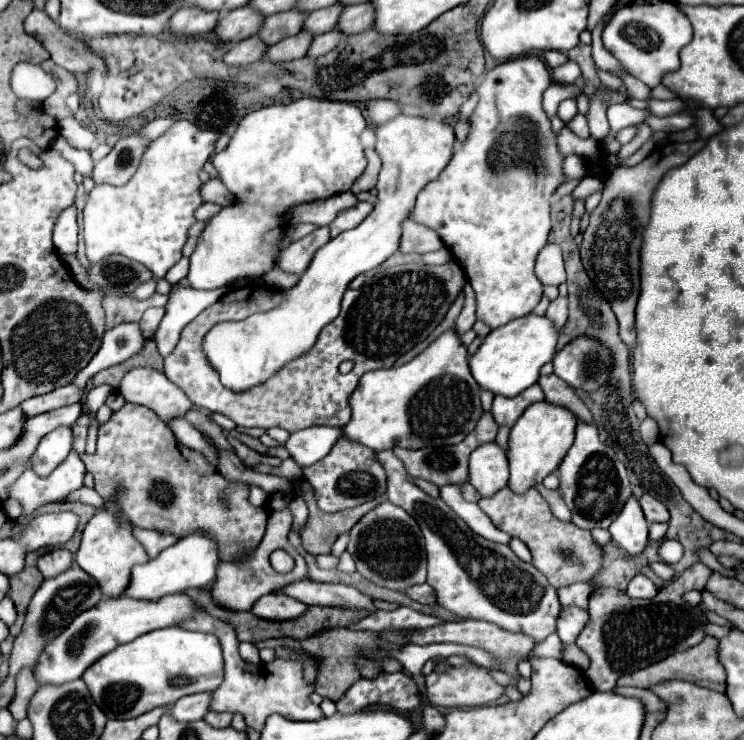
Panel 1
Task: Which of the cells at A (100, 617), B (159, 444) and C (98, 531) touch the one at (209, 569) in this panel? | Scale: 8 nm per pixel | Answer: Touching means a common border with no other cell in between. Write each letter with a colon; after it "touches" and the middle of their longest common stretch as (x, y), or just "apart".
A: touches (153, 599)
B: touches (210, 535)
C: touches (130, 574)

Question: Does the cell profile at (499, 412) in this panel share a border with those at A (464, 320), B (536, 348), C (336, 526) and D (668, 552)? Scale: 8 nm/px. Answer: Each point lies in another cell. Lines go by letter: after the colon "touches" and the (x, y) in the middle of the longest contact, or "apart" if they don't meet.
A: apart
B: touches (515, 395)
C: apart
D: apart

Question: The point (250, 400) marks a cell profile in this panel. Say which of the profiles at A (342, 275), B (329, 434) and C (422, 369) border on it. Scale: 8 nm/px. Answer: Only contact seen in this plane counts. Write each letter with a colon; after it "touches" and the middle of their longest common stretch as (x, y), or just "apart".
A: touches (284, 364)
B: touches (316, 425)
C: touches (357, 387)

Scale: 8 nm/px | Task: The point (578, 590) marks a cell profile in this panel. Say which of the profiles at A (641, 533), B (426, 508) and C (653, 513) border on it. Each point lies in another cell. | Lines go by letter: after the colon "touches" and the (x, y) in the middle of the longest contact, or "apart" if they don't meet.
A: apart
B: touches (558, 598)
C: apart

